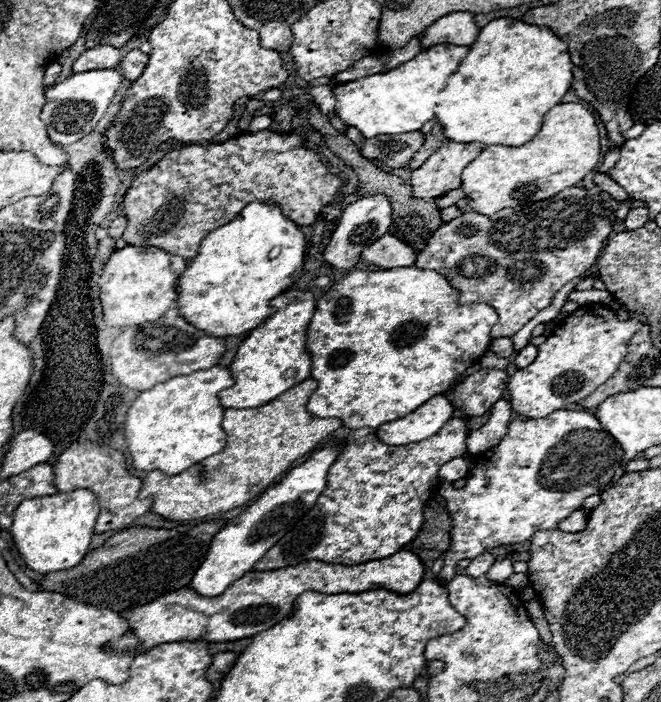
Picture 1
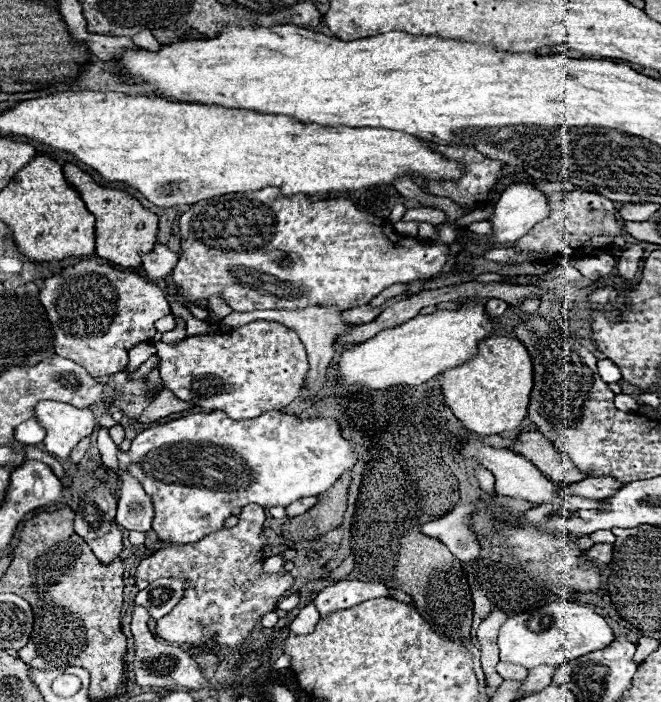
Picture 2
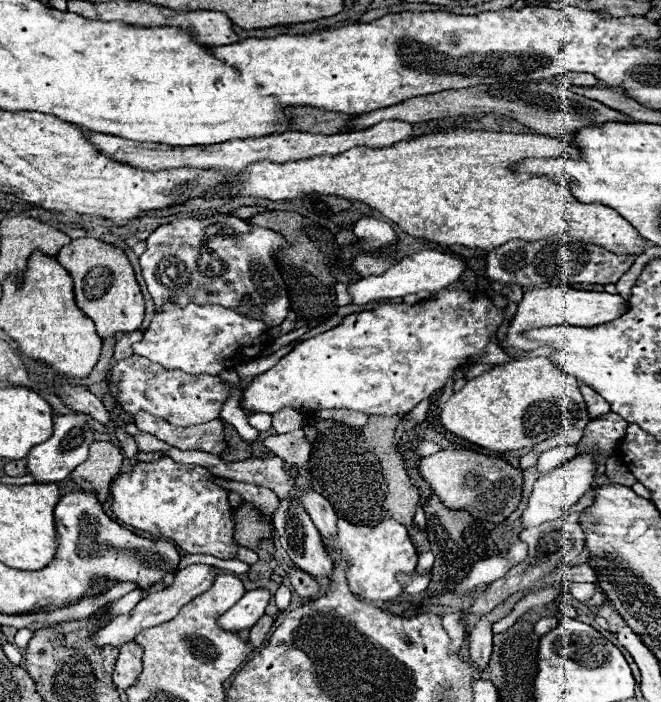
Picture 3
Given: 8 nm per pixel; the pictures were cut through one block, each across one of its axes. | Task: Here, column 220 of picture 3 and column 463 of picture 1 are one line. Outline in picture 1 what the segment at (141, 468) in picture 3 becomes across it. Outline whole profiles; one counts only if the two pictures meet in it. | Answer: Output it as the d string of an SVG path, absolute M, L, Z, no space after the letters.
M556 410L546 418L538 420L512 420L508 424L508 434L480 458L466 478L466 486L456 490L450 484L440 486L440 496L448 502L448 512L452 516L452 546L444 552L444 568L438 579L442 584L452 580L456 562L464 558L476 558L490 548L504 544L518 544L532 538L538 530L554 530L560 520L570 512L582 508L584 498L600 494L606 484L614 478L616 468L622 464L624 450L620 444L600 426L596 416L586 410Z

